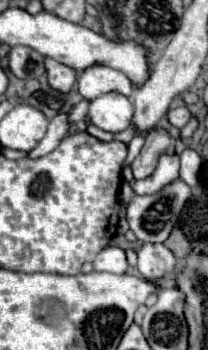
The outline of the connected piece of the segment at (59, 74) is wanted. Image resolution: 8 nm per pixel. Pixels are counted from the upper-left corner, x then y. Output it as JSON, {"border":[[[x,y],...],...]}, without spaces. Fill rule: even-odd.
{"border":[[[47,65],[47,83],[59,93],[69,93],[77,81],[77,73],[67,65]]]}

